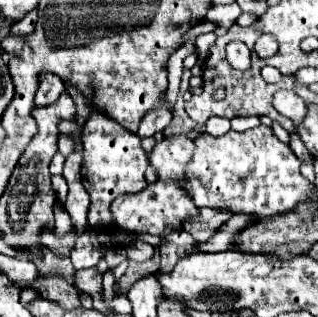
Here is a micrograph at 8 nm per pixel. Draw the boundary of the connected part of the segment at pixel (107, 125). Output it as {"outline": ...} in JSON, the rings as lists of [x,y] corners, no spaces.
{"outline":[[[93,111],[83,125],[83,147],[85,157],[81,167],[81,179],[91,197],[89,221],[103,223],[109,219],[109,205],[117,195],[137,193],[147,187],[145,169],[149,167],[149,161],[141,147],[141,139],[135,133],[129,133],[127,129],[117,125],[117,121],[97,111]]]}

